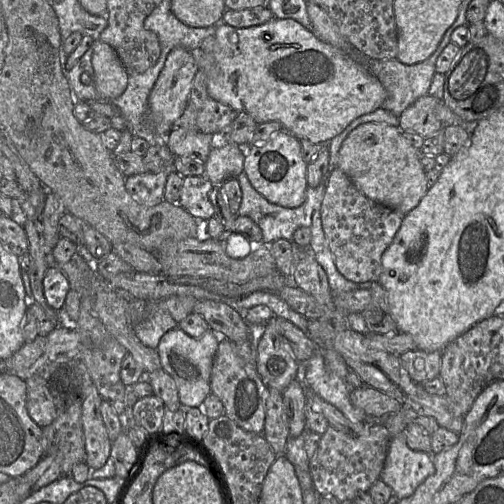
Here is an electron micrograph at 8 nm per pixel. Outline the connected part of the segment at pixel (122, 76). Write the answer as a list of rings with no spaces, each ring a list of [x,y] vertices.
[[[95,40],[92,66],[94,84],[100,100],[110,101],[123,94],[129,74],[116,51],[107,43]]]

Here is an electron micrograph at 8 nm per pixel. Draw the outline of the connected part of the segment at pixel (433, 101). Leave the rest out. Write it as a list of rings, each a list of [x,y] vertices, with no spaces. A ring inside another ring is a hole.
[[[430,94],[418,98],[399,116],[399,128],[403,132],[413,132],[423,138],[443,130],[436,116],[436,108],[441,100]]]

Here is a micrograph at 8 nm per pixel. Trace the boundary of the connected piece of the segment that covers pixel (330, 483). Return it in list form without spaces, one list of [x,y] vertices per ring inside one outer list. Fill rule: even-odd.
[[[366,424],[359,436],[349,436],[329,425],[326,432],[321,435],[316,454],[309,460],[309,472],[316,492],[320,496],[332,495],[339,502],[352,501],[358,493],[368,492],[371,485],[380,478],[391,438],[388,430],[382,424]]]

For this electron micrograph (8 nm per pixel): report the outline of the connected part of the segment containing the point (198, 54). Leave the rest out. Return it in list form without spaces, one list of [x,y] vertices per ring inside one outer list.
[[[274,17],[265,24],[247,28],[236,28],[221,21],[219,24],[217,24],[215,40],[216,43],[214,50],[211,53],[206,53],[200,48],[192,50],[198,65],[198,70],[203,71],[206,76],[207,90],[209,95],[214,100],[230,106],[230,108],[237,113],[245,112],[249,114],[258,124],[271,121],[279,122],[282,125],[283,130],[289,132],[298,139],[307,139],[313,144],[328,145],[329,142],[343,132],[343,130],[353,120],[381,108],[386,100],[387,91],[379,79],[368,68],[356,62],[341,49],[323,42],[312,31],[308,30],[294,19],[279,19]]]

